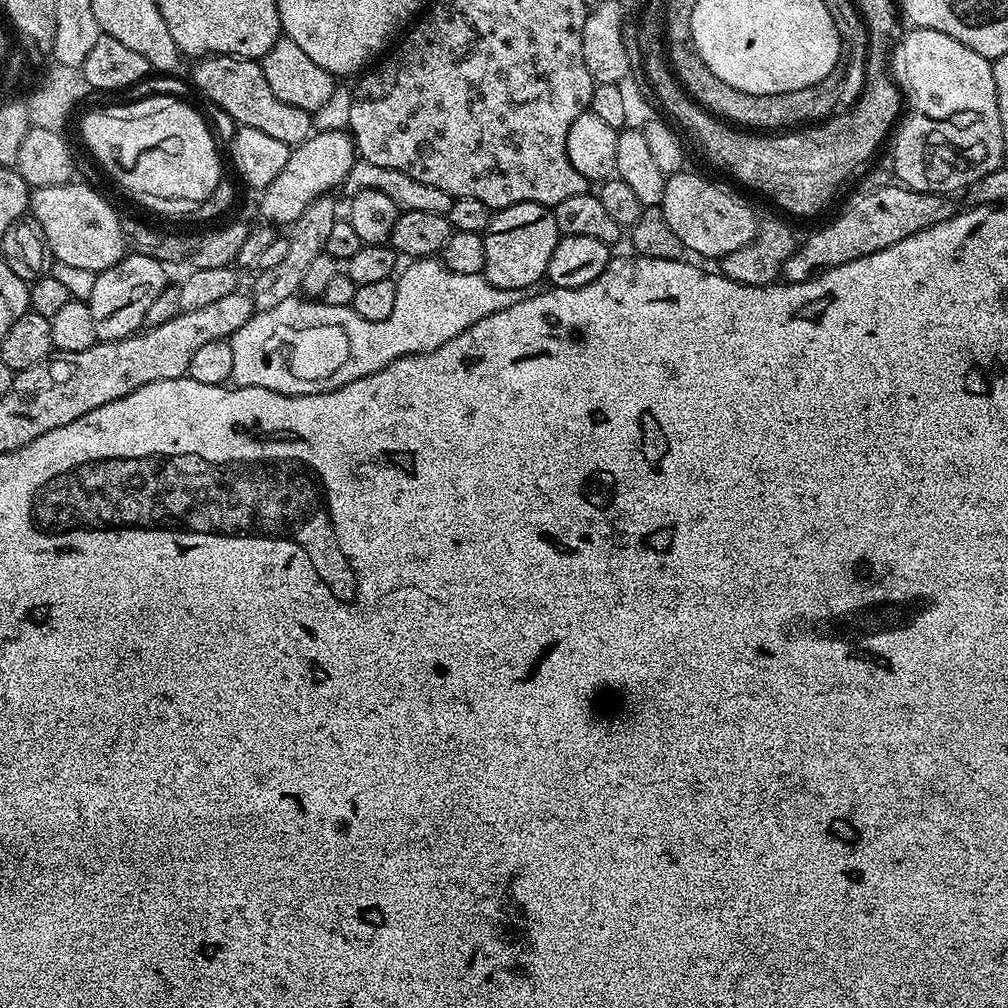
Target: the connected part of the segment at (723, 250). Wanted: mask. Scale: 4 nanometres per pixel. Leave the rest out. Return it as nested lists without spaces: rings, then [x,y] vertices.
[[[689,170],[675,172],[664,182],[664,193],[659,207],[664,211],[670,230],[678,234],[689,253],[719,258],[746,246],[756,238],[758,216],[744,200],[739,200],[732,192],[711,184],[704,176],[695,176]]]

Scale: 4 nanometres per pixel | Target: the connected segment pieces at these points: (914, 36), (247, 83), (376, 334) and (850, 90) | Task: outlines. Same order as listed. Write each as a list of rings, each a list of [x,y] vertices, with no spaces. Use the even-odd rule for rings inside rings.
[[[909,27],[907,31],[904,37],[901,35],[895,41],[890,53],[892,79],[896,81],[906,105],[906,111],[894,132],[896,145],[892,148],[890,167],[895,179],[915,192],[956,194],[959,188],[960,191],[967,190],[971,184],[978,182],[978,178],[1005,163],[1006,142],[1002,138],[1002,122],[998,114],[993,61],[950,38],[950,34],[942,34],[942,30]]]
[[[206,56],[195,61],[192,68],[192,84],[213,104],[221,108],[226,115],[241,128],[263,130],[278,138],[278,142],[286,142],[295,146],[307,140],[314,131],[313,113],[302,110],[298,106],[290,106],[290,102],[282,102],[274,90],[270,90],[270,82],[266,82],[263,63],[256,58],[238,56]]]
[[[436,258],[414,260],[407,266],[409,268],[405,272],[403,269],[396,280],[398,298],[394,302],[394,314],[382,322],[366,322],[349,306],[330,306],[296,296],[286,298],[286,302],[278,302],[278,306],[270,306],[270,310],[253,311],[250,322],[246,322],[246,326],[242,326],[242,330],[230,338],[234,350],[231,383],[242,388],[258,386],[283,396],[329,392],[366,374],[374,374],[403,356],[433,352],[438,346],[450,342],[450,338],[462,334],[462,330],[474,326],[474,322],[482,322],[482,318],[514,306],[514,302],[524,299],[526,295],[525,290],[495,288],[482,274],[455,276],[454,270]]]
[[[860,16],[856,20],[852,18],[852,30],[838,32],[838,38],[840,57],[834,70],[830,70],[830,74],[822,78],[819,85],[822,90],[818,90],[817,86],[806,86],[802,92],[778,94],[746,94],[731,91],[728,94],[714,96],[716,102],[702,102],[702,98],[698,98],[696,103],[705,112],[744,130],[796,130],[801,126],[812,126],[817,122],[823,122],[828,117],[837,115],[841,110],[852,107],[864,88],[868,61],[868,31],[864,19]]]

